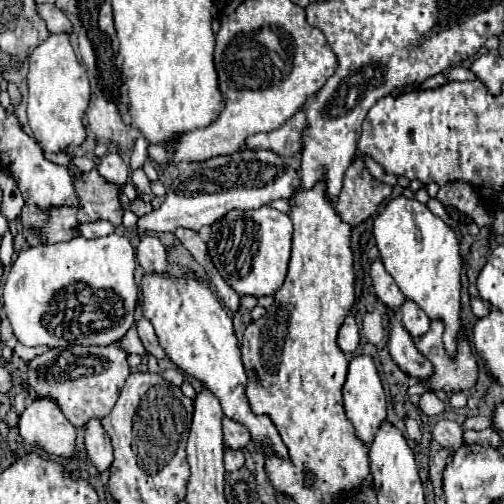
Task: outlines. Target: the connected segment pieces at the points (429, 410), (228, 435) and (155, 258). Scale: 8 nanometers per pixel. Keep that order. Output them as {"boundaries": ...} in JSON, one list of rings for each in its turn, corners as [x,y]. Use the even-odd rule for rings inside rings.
{"boundaries":[[[[425,391],[419,395],[419,409],[425,415],[441,415],[445,409],[445,403],[441,399],[437,399],[437,395],[433,391]]],[[[223,417],[223,439],[227,443],[227,447],[245,447],[245,439],[243,439],[243,427],[227,417]]],[[[143,235],[137,247],[137,261],[145,273],[165,273],[167,251],[153,235]]]]}

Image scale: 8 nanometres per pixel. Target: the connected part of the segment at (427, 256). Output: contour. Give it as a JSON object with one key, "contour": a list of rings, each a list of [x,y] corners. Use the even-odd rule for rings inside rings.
{"contour":[[[399,195],[375,217],[373,235],[383,265],[403,295],[413,299],[429,319],[443,319],[443,343],[447,353],[453,355],[457,347],[457,333],[461,329],[461,255],[455,231],[433,215],[427,205]]]}

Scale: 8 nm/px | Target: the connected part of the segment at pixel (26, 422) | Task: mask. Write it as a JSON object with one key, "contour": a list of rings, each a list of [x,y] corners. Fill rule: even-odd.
{"contour":[[[49,397],[35,399],[19,419],[19,435],[25,443],[57,457],[75,457],[77,429],[63,417],[57,403]]]}

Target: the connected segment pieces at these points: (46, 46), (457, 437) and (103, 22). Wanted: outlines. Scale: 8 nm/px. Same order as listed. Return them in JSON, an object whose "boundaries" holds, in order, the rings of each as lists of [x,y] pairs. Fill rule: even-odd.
{"boundaries":[[[[49,35],[29,57],[29,97],[27,97],[27,119],[37,145],[45,153],[71,155],[79,147],[87,133],[83,117],[89,105],[89,79],[85,67],[79,63],[69,37]]],[[[441,419],[435,423],[433,427],[433,439],[449,449],[449,451],[457,451],[465,441],[463,441],[463,429],[461,425],[457,425],[455,421],[449,421],[449,419]]],[[[103,3],[99,9],[99,27],[101,31],[105,31],[107,35],[115,35],[115,27],[113,27],[113,13],[111,13],[111,5]]]]}

